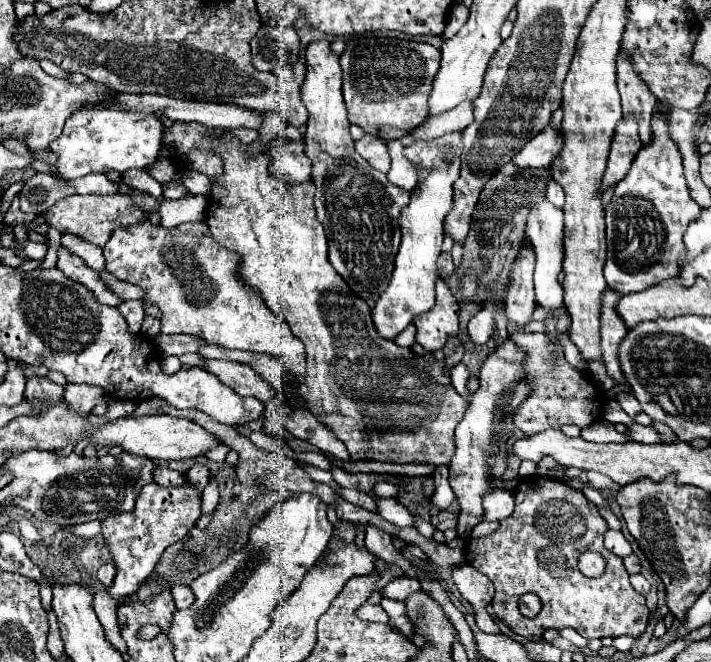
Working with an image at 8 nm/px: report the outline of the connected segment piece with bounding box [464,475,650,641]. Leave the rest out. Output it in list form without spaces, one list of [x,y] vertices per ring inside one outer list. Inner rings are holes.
[[[538,475],[532,479],[524,479],[514,489],[514,499],[516,499],[514,513],[502,519],[500,527],[494,533],[478,539],[468,537],[464,545],[466,561],[474,569],[484,573],[496,587],[496,595],[492,599],[492,609],[496,617],[500,617],[514,633],[524,635],[532,641],[540,639],[546,627],[554,627],[558,631],[562,627],[572,627],[586,639],[594,639],[594,637],[602,639],[602,637],[618,637],[618,635],[630,635],[638,639],[646,631],[650,609],[646,607],[646,599],[638,595],[638,591],[630,585],[622,559],[604,549],[602,539],[604,539],[604,533],[608,531],[608,525],[600,517],[596,505],[590,503],[582,491],[572,489],[562,481],[538,477]],[[584,549],[592,549],[604,555],[606,571],[602,577],[588,579],[588,577],[582,577],[582,573],[578,571],[576,559]],[[524,593],[534,593],[542,601],[542,609],[534,619],[524,617],[518,609],[518,601]]]

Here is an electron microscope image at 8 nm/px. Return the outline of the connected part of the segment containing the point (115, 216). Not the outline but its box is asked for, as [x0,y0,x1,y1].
[46,193,146,247]

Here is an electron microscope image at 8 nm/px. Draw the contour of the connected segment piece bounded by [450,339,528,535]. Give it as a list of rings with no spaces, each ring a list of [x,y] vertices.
[[[508,339],[498,347],[480,369],[480,389],[470,397],[470,407],[456,429],[456,453],[450,463],[450,485],[460,503],[458,535],[468,535],[482,517],[482,495],[492,489],[502,489],[502,475],[506,469],[506,439],[514,429],[512,409],[516,409],[528,395],[528,387],[520,385],[524,379],[520,361],[524,353]]]

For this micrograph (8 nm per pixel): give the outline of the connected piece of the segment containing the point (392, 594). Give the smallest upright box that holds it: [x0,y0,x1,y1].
[382,575,420,601]

